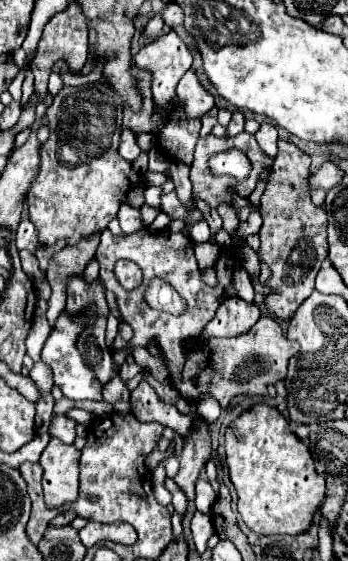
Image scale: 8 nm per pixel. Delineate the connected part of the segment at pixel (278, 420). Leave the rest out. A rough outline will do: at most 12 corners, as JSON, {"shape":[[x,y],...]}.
{"shape":[[272,406],[226,430],[238,512],[304,534],[326,498],[308,446]]}

